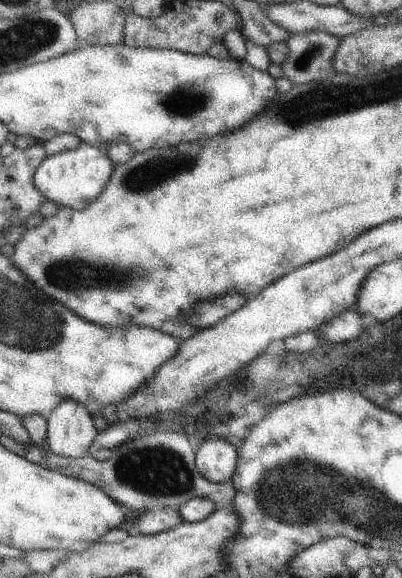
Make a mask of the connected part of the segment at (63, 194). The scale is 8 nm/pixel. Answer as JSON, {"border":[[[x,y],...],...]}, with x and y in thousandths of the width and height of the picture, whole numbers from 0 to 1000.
{"border":[[[201,246],[189,260],[157,261],[114,272],[90,292],[82,317],[119,348],[142,356],[209,363],[254,336],[281,296],[284,287],[269,273],[264,256]]]}

